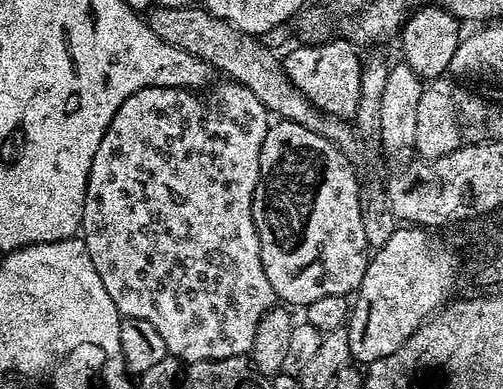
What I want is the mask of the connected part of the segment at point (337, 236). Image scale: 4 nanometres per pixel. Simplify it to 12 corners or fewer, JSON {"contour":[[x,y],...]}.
{"contour":[[274,120],[253,196],[286,306],[356,291],[371,259],[346,150]]}

